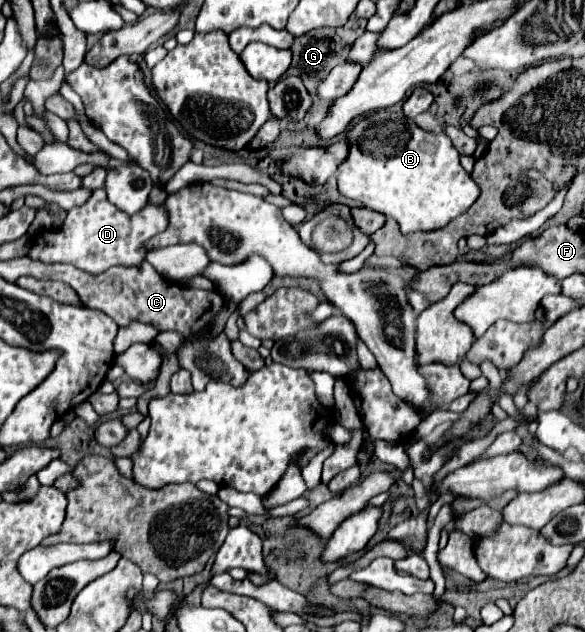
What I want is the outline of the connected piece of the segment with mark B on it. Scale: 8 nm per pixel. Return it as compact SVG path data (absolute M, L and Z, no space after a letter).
M390 108L378 110L360 118L352 130L346 132L350 142L350 156L338 166L338 190L342 196L360 202L364 208L376 210L384 216L394 218L400 224L404 234L418 230L438 230L444 228L450 220L466 212L478 198L480 188L470 178L470 174L458 162L458 150L452 146L450 138L442 132L428 132L418 128L402 112L392 112Z

